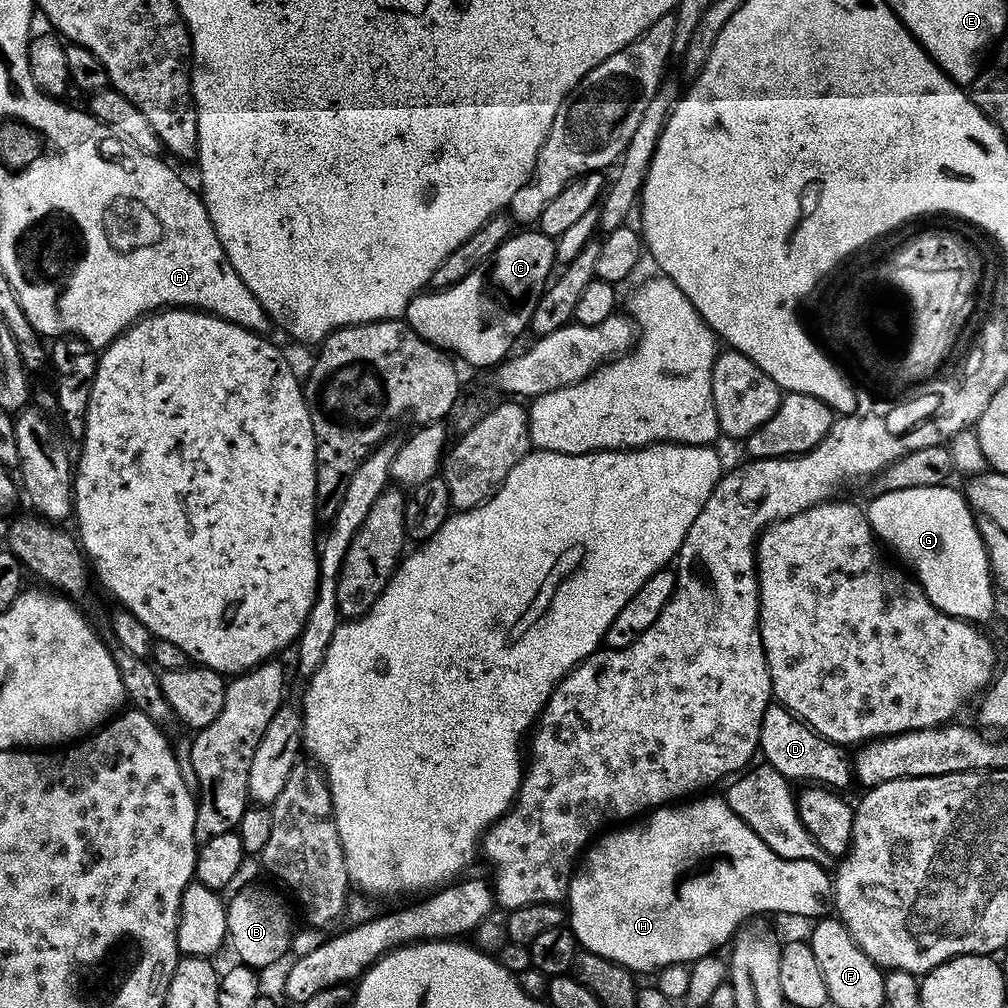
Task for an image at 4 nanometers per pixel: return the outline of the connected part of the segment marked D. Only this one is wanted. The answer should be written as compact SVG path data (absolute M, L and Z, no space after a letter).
M779 702L768 703L766 710L762 714L758 752L762 757L763 763L770 765L774 770L778 770L789 782L804 780L800 782L807 782L812 786L823 786L833 790L844 790L844 787L846 787L848 783L851 785L854 780L854 773L849 757L847 755L844 757L845 749L839 744L822 738L813 728L808 724L802 723L789 708L785 708L784 705Z

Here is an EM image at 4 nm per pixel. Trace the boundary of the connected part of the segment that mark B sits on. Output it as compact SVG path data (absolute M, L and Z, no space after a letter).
M248 888L240 892L226 904L228 910L228 935L230 948L236 951L235 959L249 968L263 970L275 960L284 956L288 943L292 940L292 920L284 909L284 904L276 896L263 892L260 888Z

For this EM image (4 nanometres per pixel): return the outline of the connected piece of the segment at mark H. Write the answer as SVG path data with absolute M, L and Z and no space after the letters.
M712 794L649 811L645 824L617 827L612 830L617 832L601 835L583 853L568 883L566 897L566 920L583 951L613 960L633 974L656 974L672 965L700 960L724 943L725 947L742 925L759 912L793 912L796 916L824 918L833 911L834 880L827 867L812 860L780 857L731 809L726 799L708 795Z

